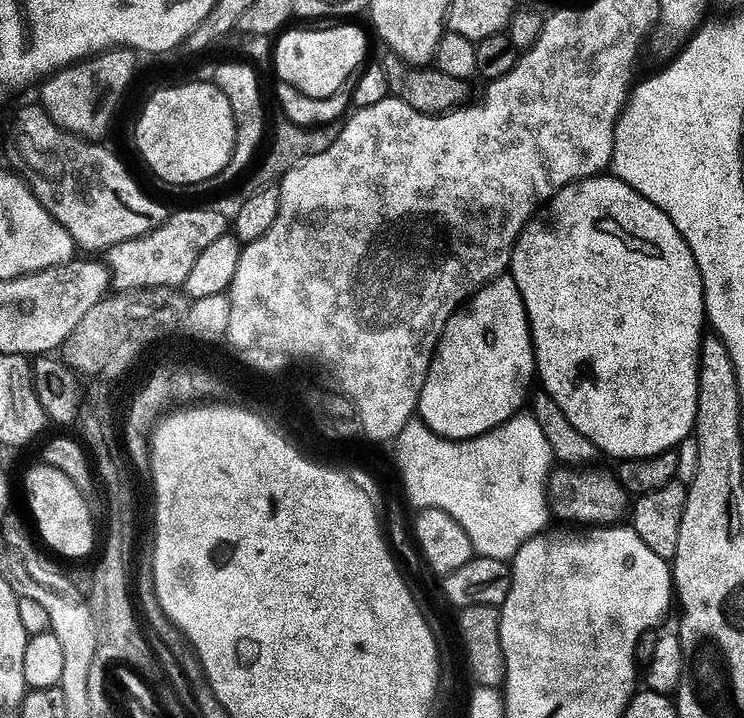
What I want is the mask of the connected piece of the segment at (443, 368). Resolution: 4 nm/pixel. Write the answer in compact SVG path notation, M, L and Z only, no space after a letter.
M508 274L489 281L447 320L428 366L418 416L444 440L475 440L511 421L529 399L528 376L537 375L532 324L522 294Z

